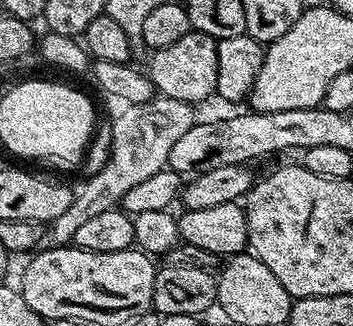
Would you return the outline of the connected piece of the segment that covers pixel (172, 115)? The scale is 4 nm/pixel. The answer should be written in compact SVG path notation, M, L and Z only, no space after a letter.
M157 97L142 105L128 105L124 112L112 123L112 148L108 151L108 160L101 165L84 183L81 191L75 192L70 209L62 213L52 223L47 224L44 232L44 243L48 247L63 247L72 243L74 233L85 221L95 217L97 213L113 210L123 204L126 193L134 189L134 185L142 185L146 177L154 177L154 173L168 167L170 149L178 142L182 133L187 133L196 122L197 108L181 99Z

